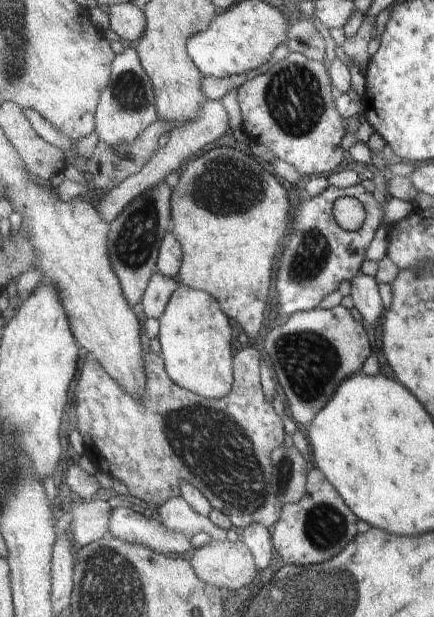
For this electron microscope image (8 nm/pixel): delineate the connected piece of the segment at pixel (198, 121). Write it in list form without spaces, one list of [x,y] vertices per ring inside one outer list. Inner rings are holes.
[[[208,99],[206,106],[202,105],[202,114],[198,114],[198,118],[194,118],[194,122],[188,122],[182,128],[176,128],[176,130],[171,131],[167,135],[167,138],[163,142],[163,147],[144,166],[142,172],[130,176],[118,188],[108,190],[106,194],[99,195],[95,205],[102,218],[106,222],[114,222],[130,202],[136,200],[136,198],[140,198],[144,192],[150,192],[156,184],[160,184],[171,172],[180,174],[180,166],[182,166],[182,162],[186,158],[188,162],[188,158],[196,156],[206,144],[212,144],[212,142],[220,140],[228,130],[230,130],[230,114],[224,108],[224,103]]]

